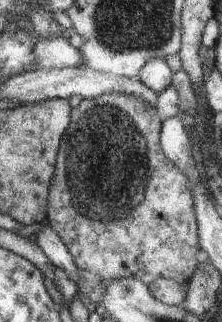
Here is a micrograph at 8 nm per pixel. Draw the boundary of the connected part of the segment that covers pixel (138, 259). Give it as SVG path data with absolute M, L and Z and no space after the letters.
M102 93L101 95L82 98L78 107L70 111L70 123L66 127L66 132L60 139L58 153L54 165L54 175L48 190L46 199L46 223L58 235L58 238L66 245L68 253L72 255L72 260L78 269L78 287L82 295L94 304L100 304L102 287L110 279L120 279L120 277L134 277L148 286L156 279L166 279L178 284L185 285L195 271L196 264L201 257L201 252L197 237L197 223L194 217L192 196L190 195L190 181L186 179L184 173L170 163L164 156L159 145L160 127L162 118L157 113L154 105L124 93Z

